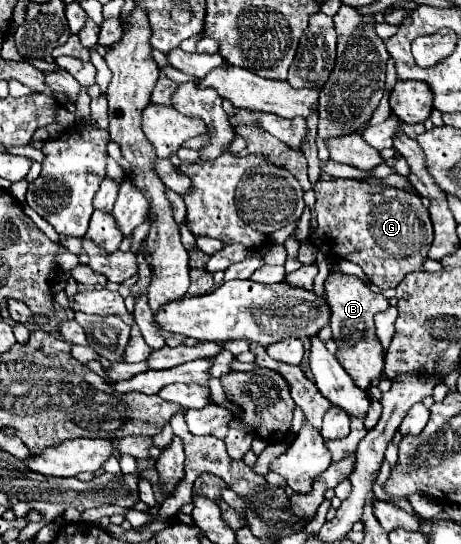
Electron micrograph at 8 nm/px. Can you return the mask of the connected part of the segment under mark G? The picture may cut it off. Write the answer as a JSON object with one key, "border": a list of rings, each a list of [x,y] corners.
{"border":[[[320,180],[314,188],[316,192],[316,214],[318,214],[318,232],[316,240],[326,234],[332,240],[332,254],[334,256],[348,256],[352,262],[356,262],[364,274],[376,284],[380,290],[396,288],[402,278],[410,272],[422,272],[424,262],[428,260],[430,250],[430,234],[434,238],[432,220],[428,210],[424,208],[418,194],[410,194],[400,188],[390,186],[368,186],[358,180]]]}

